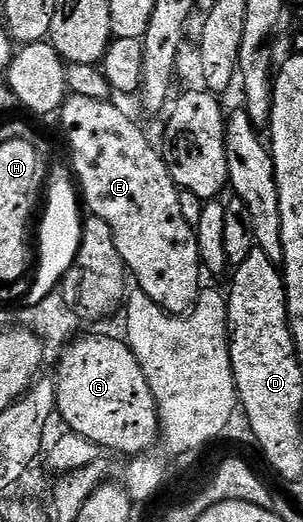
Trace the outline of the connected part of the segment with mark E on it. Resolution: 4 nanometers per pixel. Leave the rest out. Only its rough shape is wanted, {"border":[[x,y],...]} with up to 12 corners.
{"border":[[66,96],[83,205],[169,313],[203,288],[160,148],[112,100]]}

